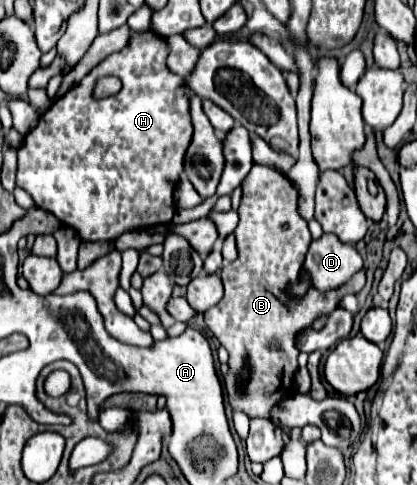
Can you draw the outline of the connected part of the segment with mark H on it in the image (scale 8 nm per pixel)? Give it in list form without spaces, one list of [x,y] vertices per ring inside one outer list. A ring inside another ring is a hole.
[[[149,26],[149,32],[133,32],[129,36],[129,44],[121,50],[121,52],[113,52],[111,56],[107,56],[101,64],[97,64],[73,90],[69,90],[63,98],[59,98],[57,102],[53,102],[53,106],[39,118],[39,124],[27,132],[25,140],[23,140],[23,150],[19,148],[17,156],[19,156],[19,170],[17,170],[17,186],[21,186],[23,190],[27,190],[31,194],[31,198],[35,200],[37,208],[43,208],[45,212],[51,212],[61,226],[69,226],[73,228],[81,240],[85,242],[99,242],[99,240],[107,240],[113,242],[117,240],[121,234],[131,232],[131,230],[139,230],[139,228],[151,228],[151,226],[161,226],[173,220],[175,216],[175,186],[179,182],[179,176],[183,174],[183,162],[185,162],[185,152],[189,148],[189,140],[193,138],[193,122],[189,118],[189,94],[187,94],[187,84],[183,76],[177,76],[175,72],[169,72],[169,66],[165,64],[165,56],[169,54],[169,44],[163,36],[157,36],[157,32],[153,32],[153,26]],[[113,74],[117,78],[121,78],[123,88],[121,92],[117,92],[115,96],[103,98],[103,100],[93,100],[91,98],[91,90],[97,78]]]

